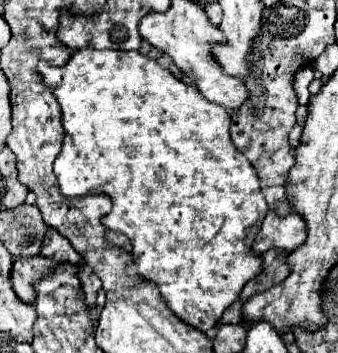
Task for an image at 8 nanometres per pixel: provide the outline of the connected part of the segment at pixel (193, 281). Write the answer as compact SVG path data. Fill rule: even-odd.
M78 48L72 52L70 60L52 70L44 70L44 84L52 90L58 104L62 106L62 126L66 130L62 150L54 162L54 174L58 178L60 190L64 196L80 196L80 194L108 194L112 198L112 212L106 216L112 220L112 228L116 232L122 232L132 242L132 256L136 274L142 278L154 282L160 290L160 296L164 298L166 306L186 324L190 324L196 330L208 332L222 316L222 312L238 298L242 286L256 278L262 270L262 260L252 254L252 238L258 232L264 214L268 212L264 194L260 190L260 178L252 164L246 160L244 154L236 150L236 146L230 140L230 114L226 108L202 98L202 94L194 88L184 84L182 80L174 78L170 72L166 72L156 60L146 58L140 52L124 52L124 50L96 50L96 48Z

